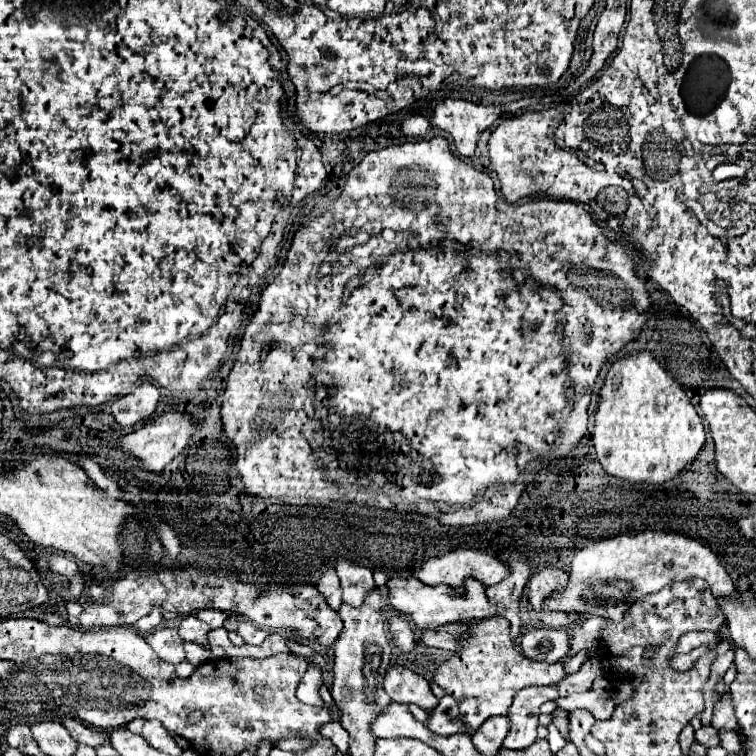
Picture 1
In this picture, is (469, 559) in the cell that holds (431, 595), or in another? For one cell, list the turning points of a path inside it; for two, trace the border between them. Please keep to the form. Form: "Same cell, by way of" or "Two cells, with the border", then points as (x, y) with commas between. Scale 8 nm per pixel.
Two cells, with the border (419, 580), (429, 586), (448, 584), (452, 587), (454, 593), (462, 593), (464, 591), (463, 584), (467, 581), (467, 578), (477, 579)

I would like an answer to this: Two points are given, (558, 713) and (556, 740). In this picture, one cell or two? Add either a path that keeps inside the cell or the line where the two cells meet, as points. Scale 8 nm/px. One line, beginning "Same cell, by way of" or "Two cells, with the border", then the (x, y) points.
Two cells, with the border (552, 723), (559, 729), (559, 732), (566, 739), (569, 739)

